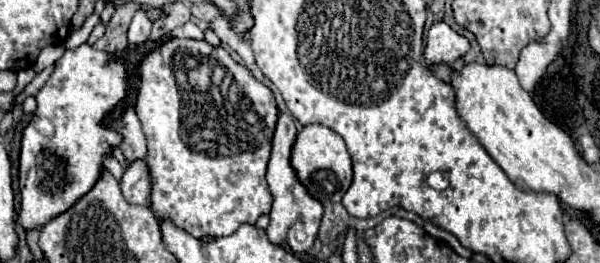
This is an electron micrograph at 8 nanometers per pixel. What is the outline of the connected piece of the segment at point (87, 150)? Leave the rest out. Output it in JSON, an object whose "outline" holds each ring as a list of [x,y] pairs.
{"outline":[[[81,44],[79,48],[67,50],[55,64],[55,72],[45,82],[45,86],[35,94],[37,110],[33,120],[23,130],[21,140],[21,160],[19,160],[19,190],[21,190],[21,210],[17,214],[17,224],[25,230],[39,230],[47,220],[67,212],[75,202],[79,202],[103,174],[103,158],[111,154],[123,142],[123,136],[111,126],[103,126],[105,118],[115,110],[115,106],[129,92],[129,74],[125,64],[107,50],[91,48]]]}

